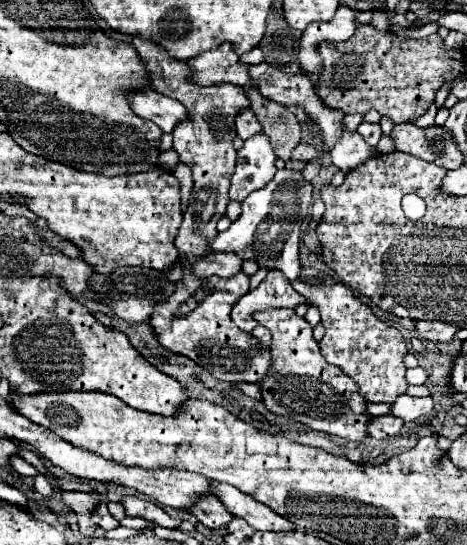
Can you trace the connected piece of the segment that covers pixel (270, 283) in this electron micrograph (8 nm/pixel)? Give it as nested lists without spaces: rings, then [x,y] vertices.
[[[269,271],[257,289],[249,291],[239,303],[235,303],[231,317],[239,329],[251,333],[258,325],[253,319],[255,311],[271,309],[271,305],[295,307],[297,303],[307,303],[307,301],[291,287],[289,279],[283,273]]]

